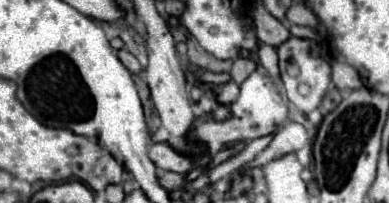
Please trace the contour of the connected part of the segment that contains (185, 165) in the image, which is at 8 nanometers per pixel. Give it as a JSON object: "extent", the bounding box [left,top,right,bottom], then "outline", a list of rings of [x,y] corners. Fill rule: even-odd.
{"extent":[150,143,192,173],"outline":[[[154,143],[150,147],[150,159],[158,169],[186,173],[192,169],[192,157],[176,153],[168,143]]]}

